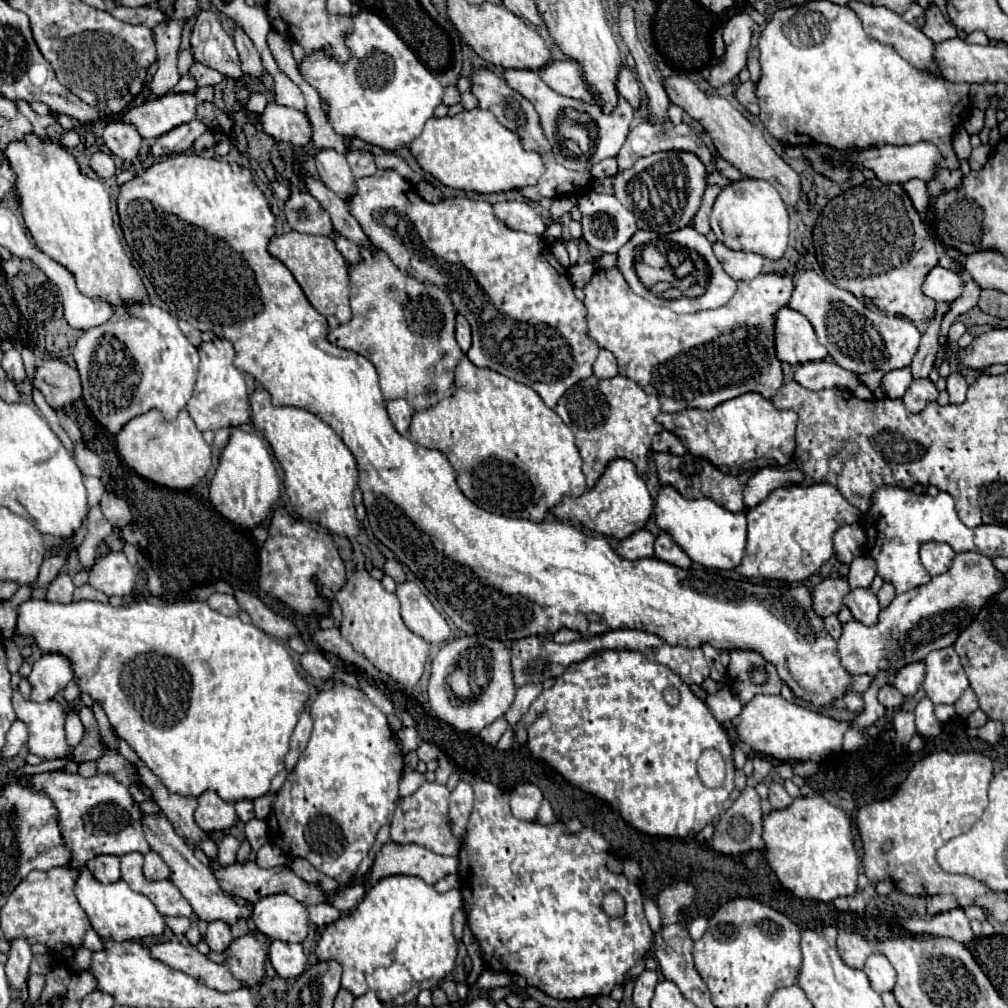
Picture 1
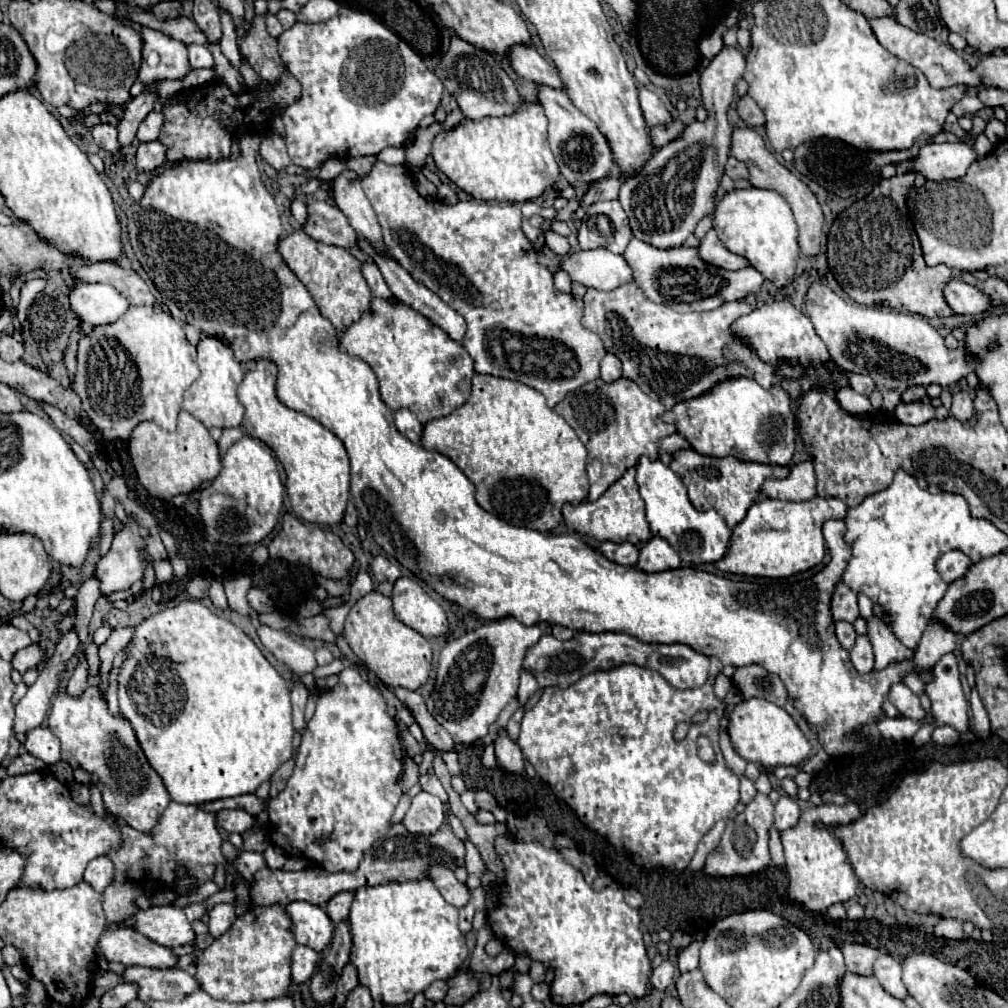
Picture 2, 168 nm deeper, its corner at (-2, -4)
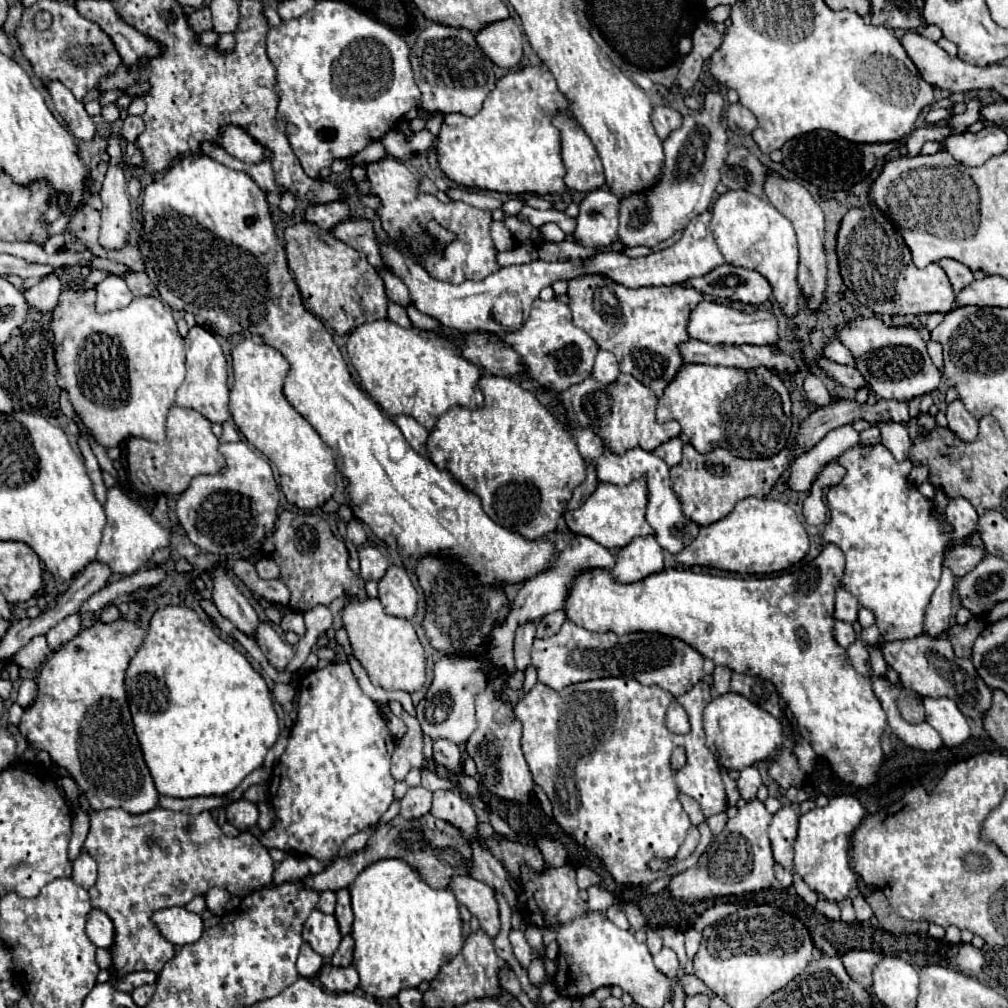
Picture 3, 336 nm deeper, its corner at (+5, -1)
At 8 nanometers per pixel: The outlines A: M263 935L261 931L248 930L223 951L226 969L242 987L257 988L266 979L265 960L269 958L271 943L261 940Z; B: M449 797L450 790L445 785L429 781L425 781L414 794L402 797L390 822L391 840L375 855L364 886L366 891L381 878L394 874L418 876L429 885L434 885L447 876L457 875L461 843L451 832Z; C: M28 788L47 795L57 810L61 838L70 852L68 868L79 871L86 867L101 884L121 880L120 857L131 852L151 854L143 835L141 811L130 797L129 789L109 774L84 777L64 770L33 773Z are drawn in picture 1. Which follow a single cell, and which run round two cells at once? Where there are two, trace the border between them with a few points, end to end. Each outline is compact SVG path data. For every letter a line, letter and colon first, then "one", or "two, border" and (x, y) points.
A: one
B: two, border (390, 841), (403, 844), (417, 843), (437, 853), (457, 857)
C: two, border (119, 857), (114, 854), (96, 855), (86, 866)

